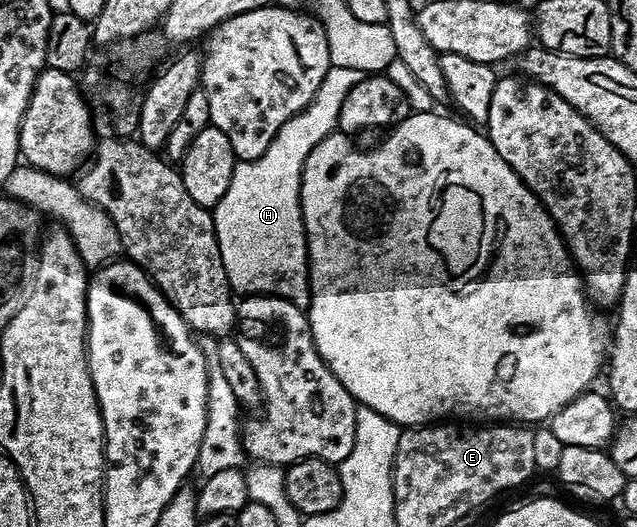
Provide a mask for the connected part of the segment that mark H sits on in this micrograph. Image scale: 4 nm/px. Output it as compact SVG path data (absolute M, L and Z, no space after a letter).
M331 66L325 73L325 81L313 93L313 101L305 105L281 129L277 129L277 137L253 161L236 162L233 177L229 181L229 189L225 189L225 197L213 209L215 216L215 232L217 245L221 249L221 261L225 265L225 277L229 277L232 292L240 296L276 295L282 299L293 301L301 308L306 308L311 301L311 277L307 262L307 234L303 224L303 207L301 205L301 181L303 180L303 162L309 153L325 137L339 126L341 104L349 94L349 89L365 78L364 72L357 69L341 69Z

